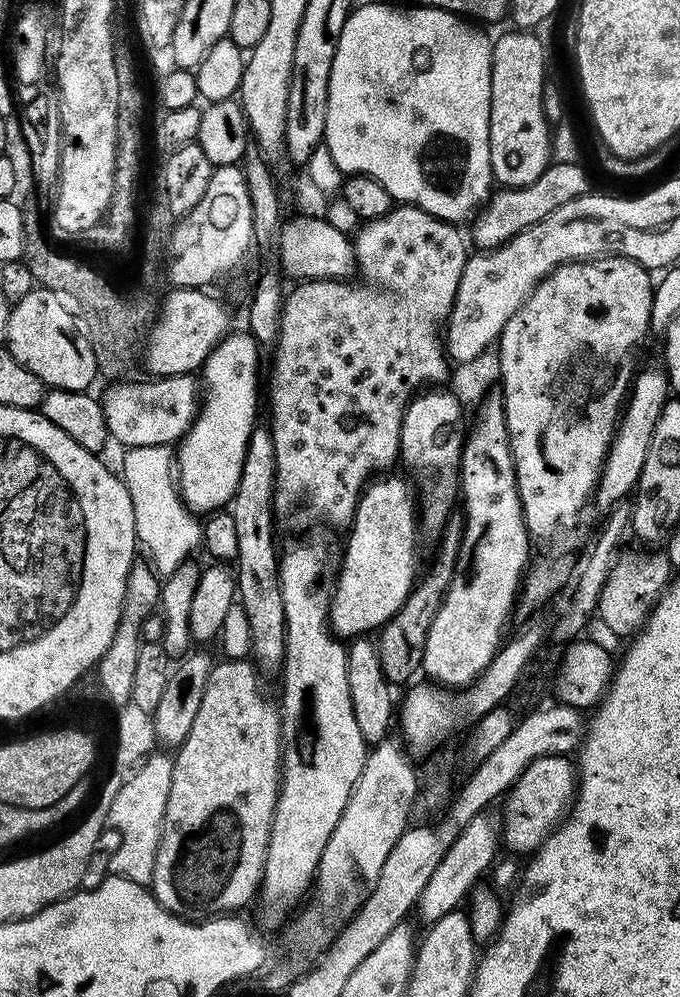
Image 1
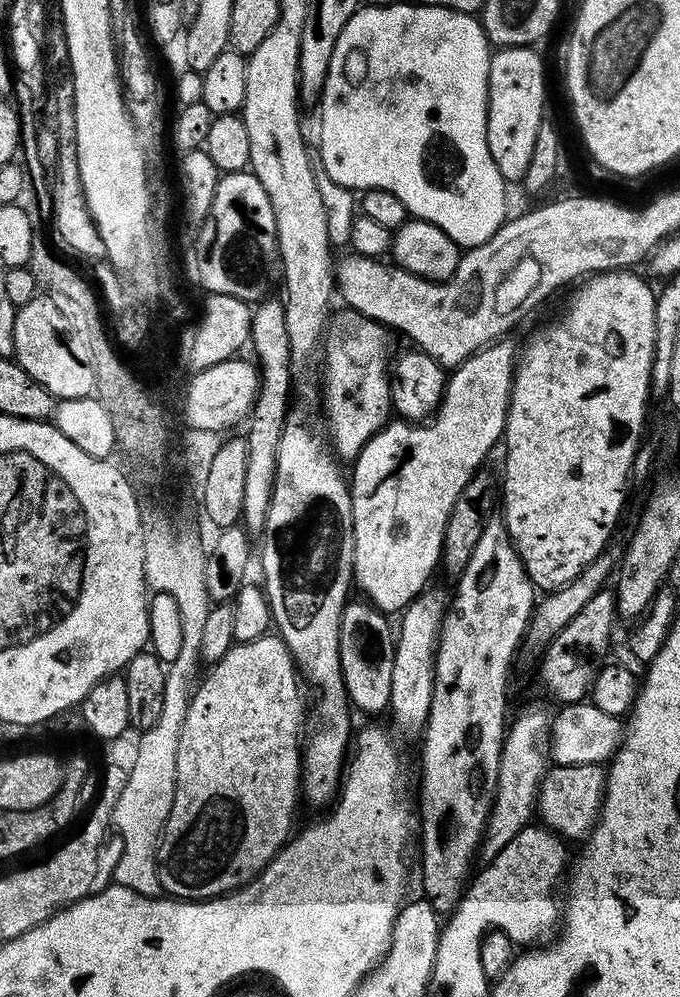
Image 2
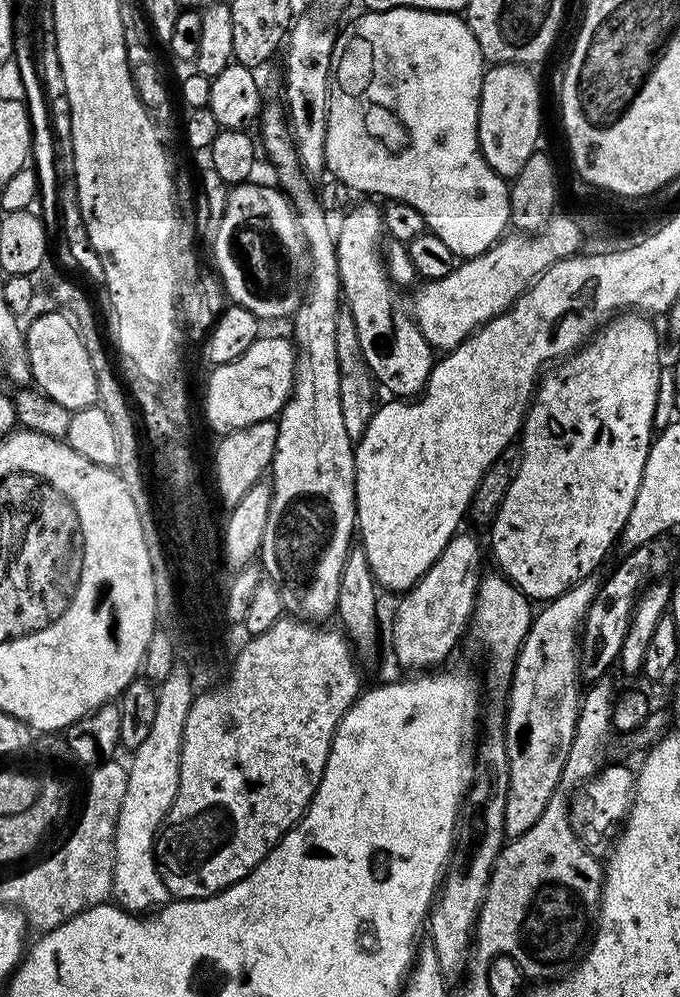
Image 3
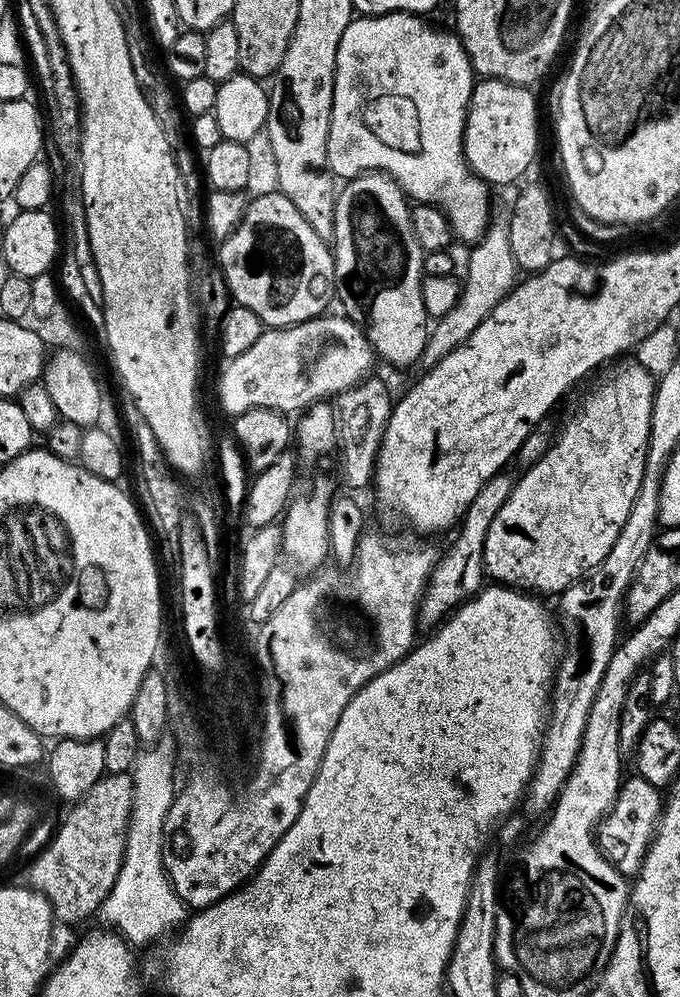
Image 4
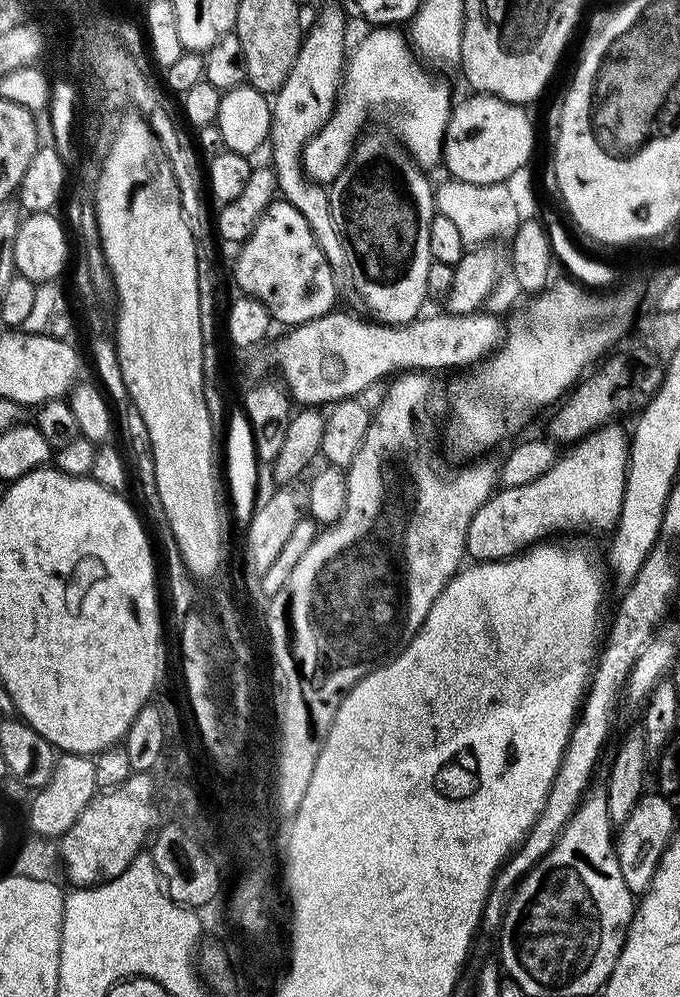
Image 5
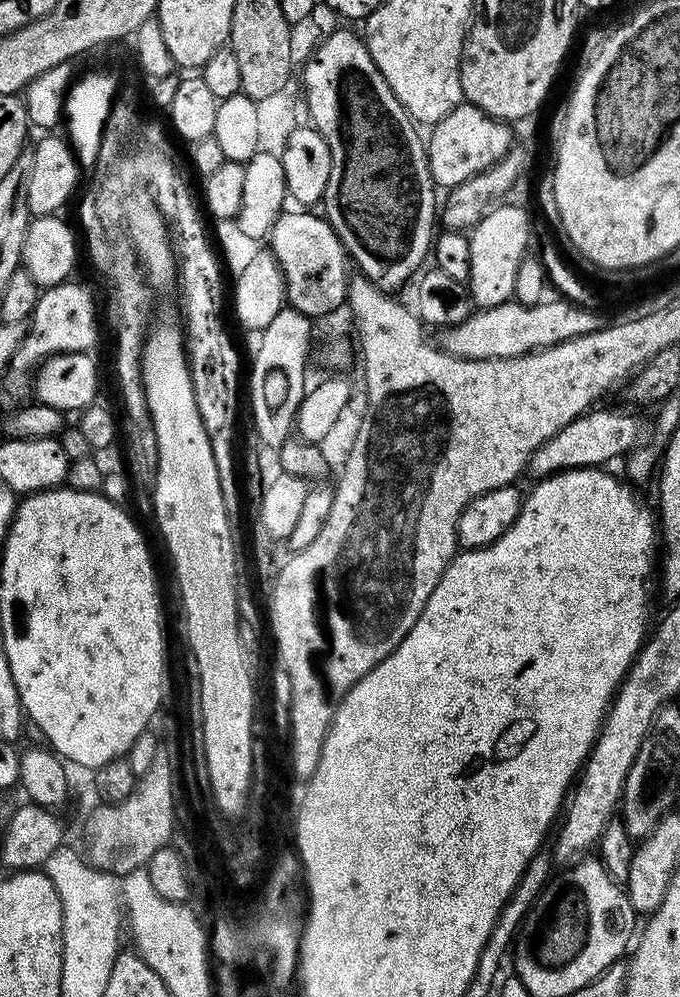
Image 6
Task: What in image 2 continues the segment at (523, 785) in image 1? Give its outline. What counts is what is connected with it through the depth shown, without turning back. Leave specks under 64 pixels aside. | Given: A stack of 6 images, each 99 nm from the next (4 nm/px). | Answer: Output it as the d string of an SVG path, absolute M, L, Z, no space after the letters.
M565 764L549 767L544 774L544 781L540 784L540 794L536 797L539 823L565 841L587 841L600 818L605 787L606 772L599 764Z

